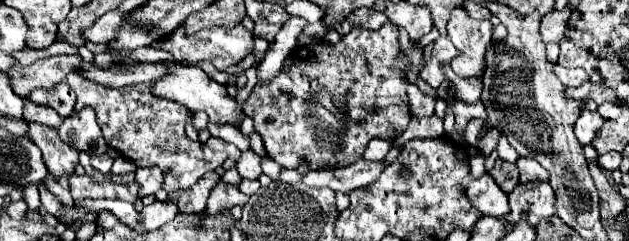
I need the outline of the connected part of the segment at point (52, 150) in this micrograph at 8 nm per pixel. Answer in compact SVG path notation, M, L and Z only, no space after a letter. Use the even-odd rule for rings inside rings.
M32 122L28 124L28 138L42 150L46 168L54 178L74 174L74 168L78 164L78 152L62 144L62 140L58 138L58 130Z

